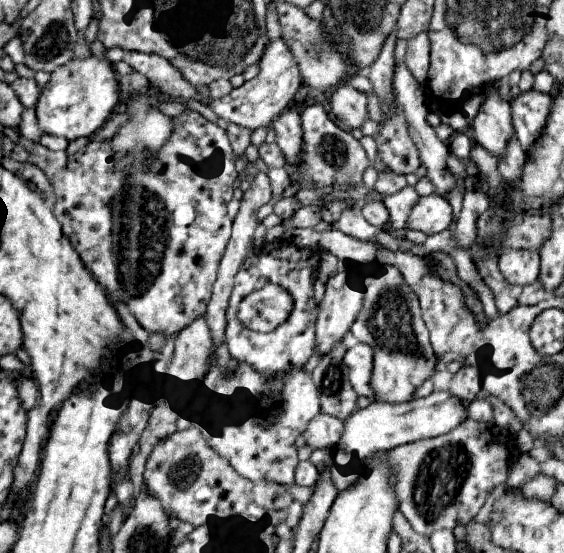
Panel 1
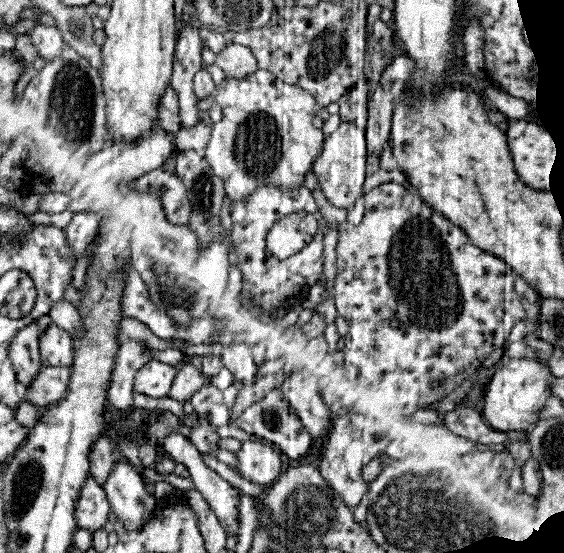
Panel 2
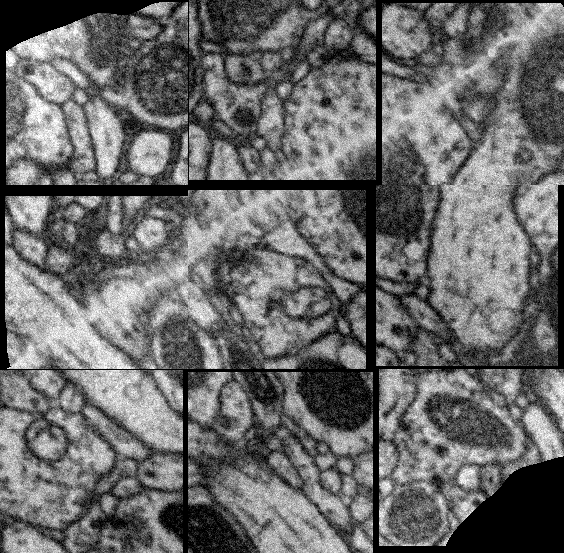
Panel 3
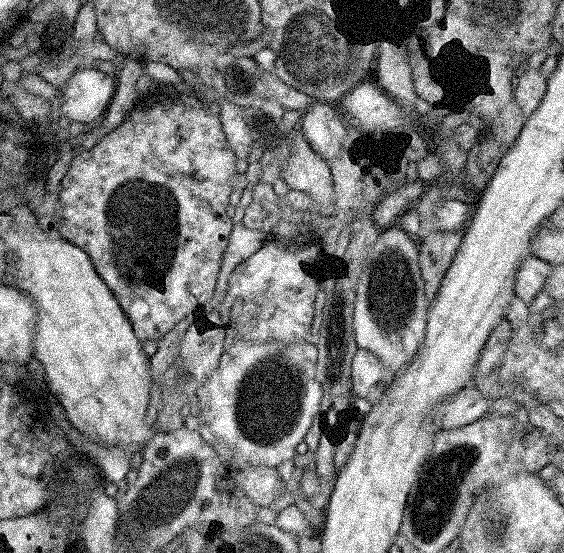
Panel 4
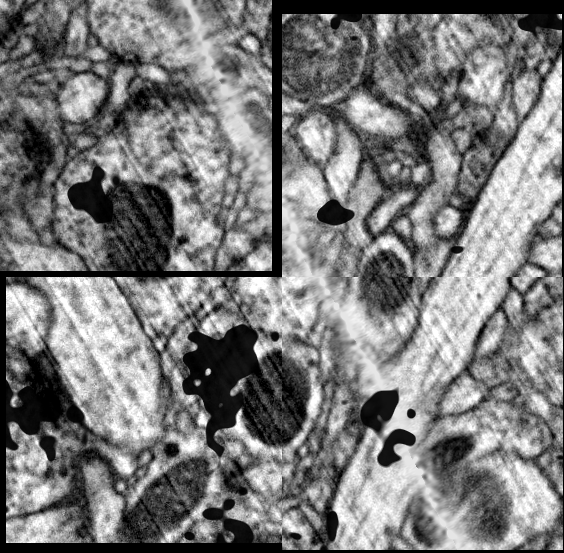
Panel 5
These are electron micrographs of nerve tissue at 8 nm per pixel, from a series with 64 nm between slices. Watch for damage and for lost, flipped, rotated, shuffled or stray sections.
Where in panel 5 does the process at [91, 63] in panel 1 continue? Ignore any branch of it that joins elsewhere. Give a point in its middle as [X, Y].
[83, 95]

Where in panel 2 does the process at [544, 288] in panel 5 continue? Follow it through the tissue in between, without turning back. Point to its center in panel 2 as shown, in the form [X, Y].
[26, 362]

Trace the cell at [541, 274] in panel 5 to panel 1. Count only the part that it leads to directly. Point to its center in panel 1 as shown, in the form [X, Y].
[519, 268]

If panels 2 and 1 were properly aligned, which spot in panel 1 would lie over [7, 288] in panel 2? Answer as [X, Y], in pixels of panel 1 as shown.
[556, 340]

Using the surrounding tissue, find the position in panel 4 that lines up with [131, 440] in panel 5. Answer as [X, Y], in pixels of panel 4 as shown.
[122, 443]

